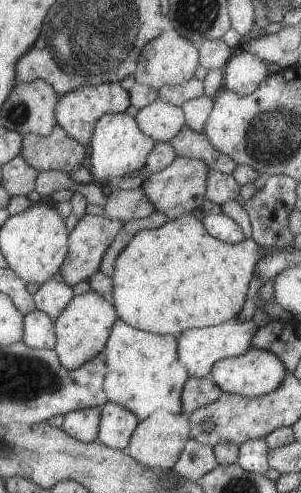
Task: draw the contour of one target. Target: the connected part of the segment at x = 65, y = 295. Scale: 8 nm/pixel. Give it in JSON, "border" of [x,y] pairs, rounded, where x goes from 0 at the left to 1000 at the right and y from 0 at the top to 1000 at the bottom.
{"border":[[[176,566],[133,576],[126,588],[106,596],[113,625],[166,641],[173,649],[223,621],[243,600],[236,582],[209,570]]]}

